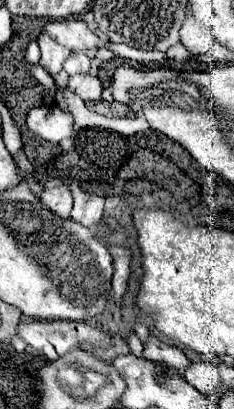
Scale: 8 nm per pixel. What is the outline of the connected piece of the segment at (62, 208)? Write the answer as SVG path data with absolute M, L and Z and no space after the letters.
M65 184L55 186L55 188L49 188L49 190L43 190L39 198L57 216L69 218L69 212L73 208L73 196L71 196L71 190Z

